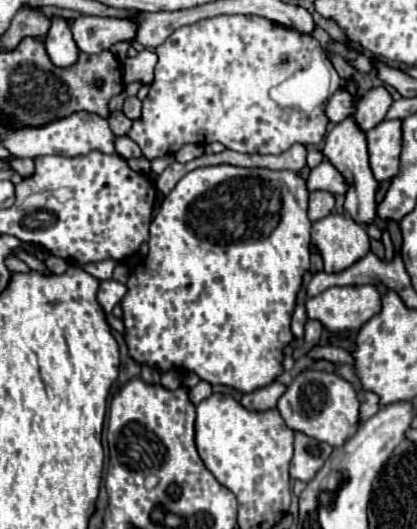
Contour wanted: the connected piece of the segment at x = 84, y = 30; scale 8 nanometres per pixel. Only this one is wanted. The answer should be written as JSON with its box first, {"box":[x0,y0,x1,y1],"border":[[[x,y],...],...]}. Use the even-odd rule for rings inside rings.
{"box":[71,16,133,54],"border":[[[79,16],[71,26],[71,34],[81,52],[99,54],[115,42],[133,40],[133,24],[125,24],[125,20],[117,18]]]}

